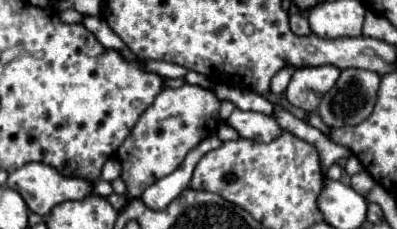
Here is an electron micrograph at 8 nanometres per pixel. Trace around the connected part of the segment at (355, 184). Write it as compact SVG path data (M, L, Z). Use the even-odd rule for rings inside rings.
M360 172L354 174L350 180L350 186L358 192L358 194L368 194L372 190L372 176L368 172Z

